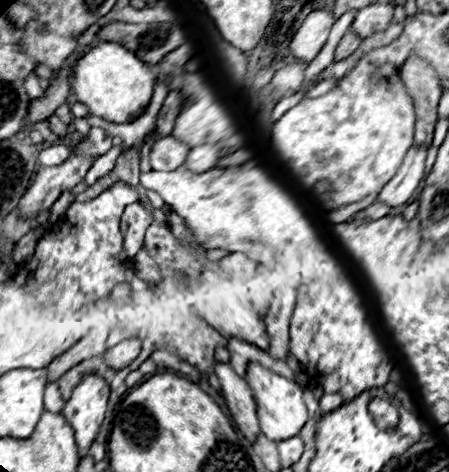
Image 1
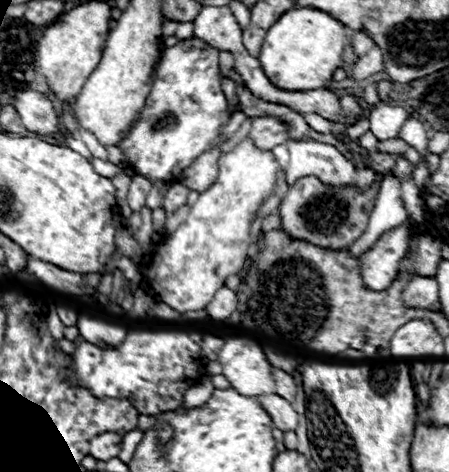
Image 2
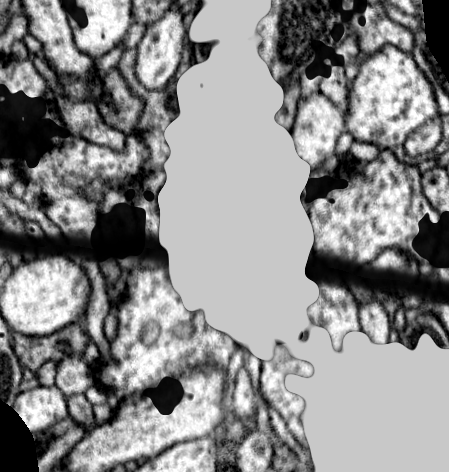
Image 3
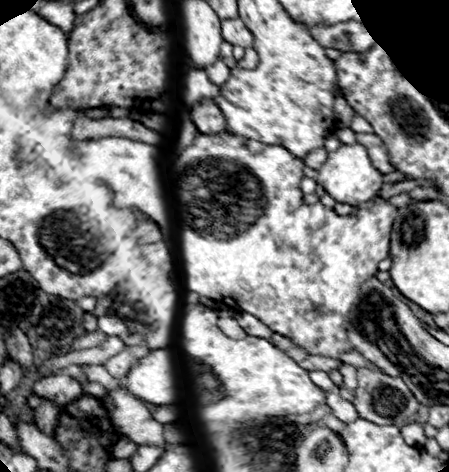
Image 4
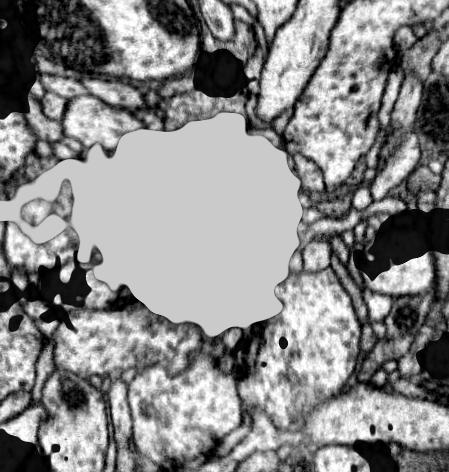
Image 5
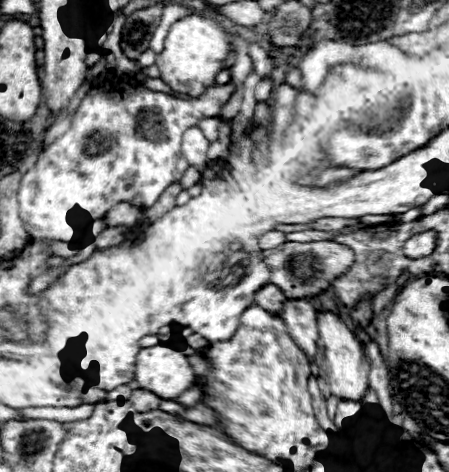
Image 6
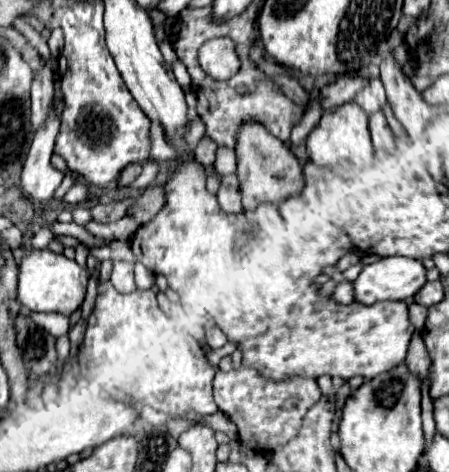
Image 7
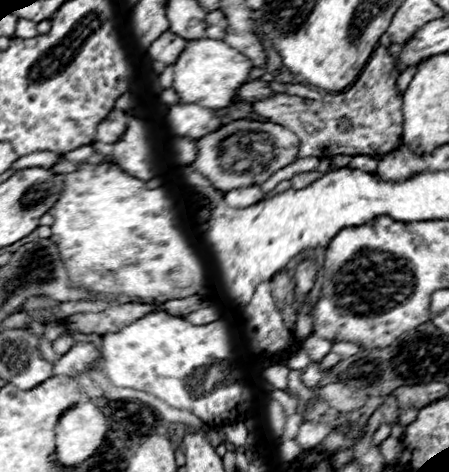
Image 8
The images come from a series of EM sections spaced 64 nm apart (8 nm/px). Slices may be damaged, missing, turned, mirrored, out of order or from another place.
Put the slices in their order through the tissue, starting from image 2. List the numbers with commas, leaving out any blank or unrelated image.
2, 3, 1, 5, 7, 6, 8, 4

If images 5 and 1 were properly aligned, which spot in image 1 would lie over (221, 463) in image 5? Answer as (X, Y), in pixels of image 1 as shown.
(337, 74)

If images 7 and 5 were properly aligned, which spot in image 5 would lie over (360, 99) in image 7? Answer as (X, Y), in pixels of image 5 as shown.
(70, 87)

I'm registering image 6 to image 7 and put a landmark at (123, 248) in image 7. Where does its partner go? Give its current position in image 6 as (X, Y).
(220, 148)

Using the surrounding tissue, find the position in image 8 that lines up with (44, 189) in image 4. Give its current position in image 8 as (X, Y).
(421, 234)

